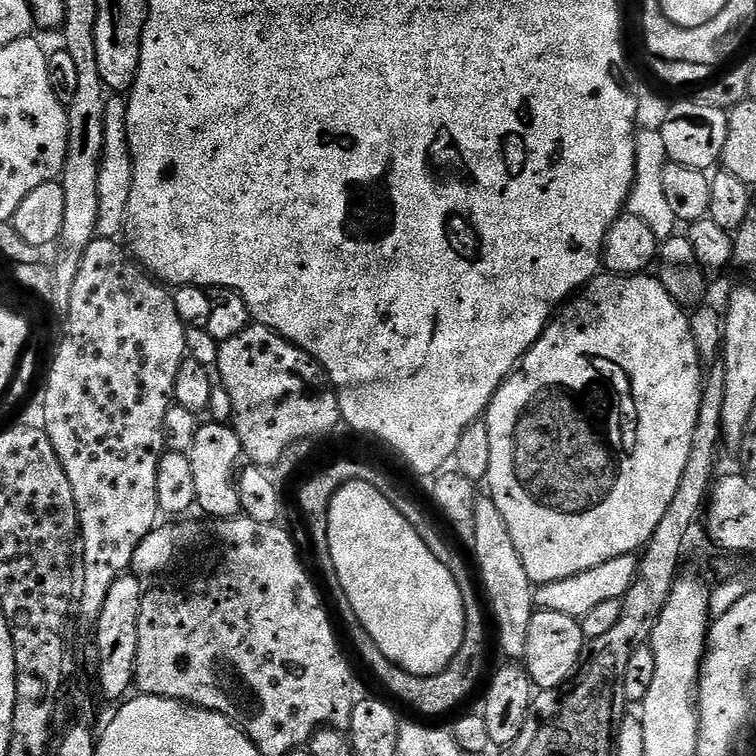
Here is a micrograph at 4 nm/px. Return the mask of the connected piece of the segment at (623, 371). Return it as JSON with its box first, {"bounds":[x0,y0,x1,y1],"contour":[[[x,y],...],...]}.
{"bounds":[486,274,706,585],"contour":[[[598,274],[590,283],[585,284],[575,296],[571,297],[555,313],[553,319],[549,320],[544,333],[534,342],[534,346],[520,361],[516,371],[509,374],[502,382],[502,386],[494,394],[486,413],[486,423],[490,430],[490,470],[486,481],[487,491],[492,501],[502,510],[502,518],[506,520],[506,530],[510,530],[510,538],[514,538],[514,546],[518,550],[518,558],[522,558],[522,566],[526,566],[526,574],[532,580],[533,585],[545,584],[546,582],[558,582],[558,578],[570,578],[574,574],[582,574],[586,570],[594,570],[594,566],[602,566],[602,562],[610,562],[614,558],[622,558],[639,553],[648,539],[658,530],[658,522],[666,514],[666,509],[678,494],[678,482],[682,482],[682,470],[686,470],[686,458],[690,458],[690,442],[694,442],[694,426],[698,426],[698,410],[704,393],[704,382],[706,379],[705,369],[698,354],[698,346],[694,346],[694,334],[690,334],[689,313],[666,294],[666,286],[662,286],[659,278],[652,274],[641,274],[638,276],[614,276],[611,274]]]}

